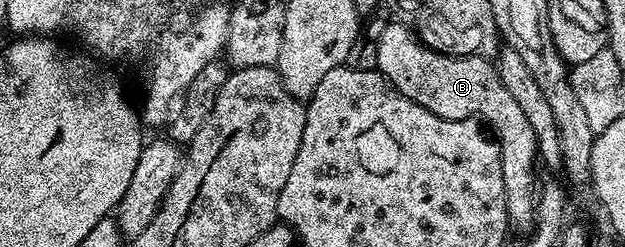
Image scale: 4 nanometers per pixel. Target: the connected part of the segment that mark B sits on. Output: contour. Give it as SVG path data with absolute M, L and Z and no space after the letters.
M392 20L385 31L381 31L381 39L377 43L377 69L401 95L413 99L441 119L457 121L478 118L480 122L488 121L491 124L490 132L503 150L501 167L505 179L507 220L513 223L514 228L516 225L519 229L530 230L537 204L535 165L539 161L539 144L529 119L525 119L525 111L521 111L513 95L505 91L498 68L485 57L446 57L443 53L434 53L426 49L413 34L407 33L401 22Z

